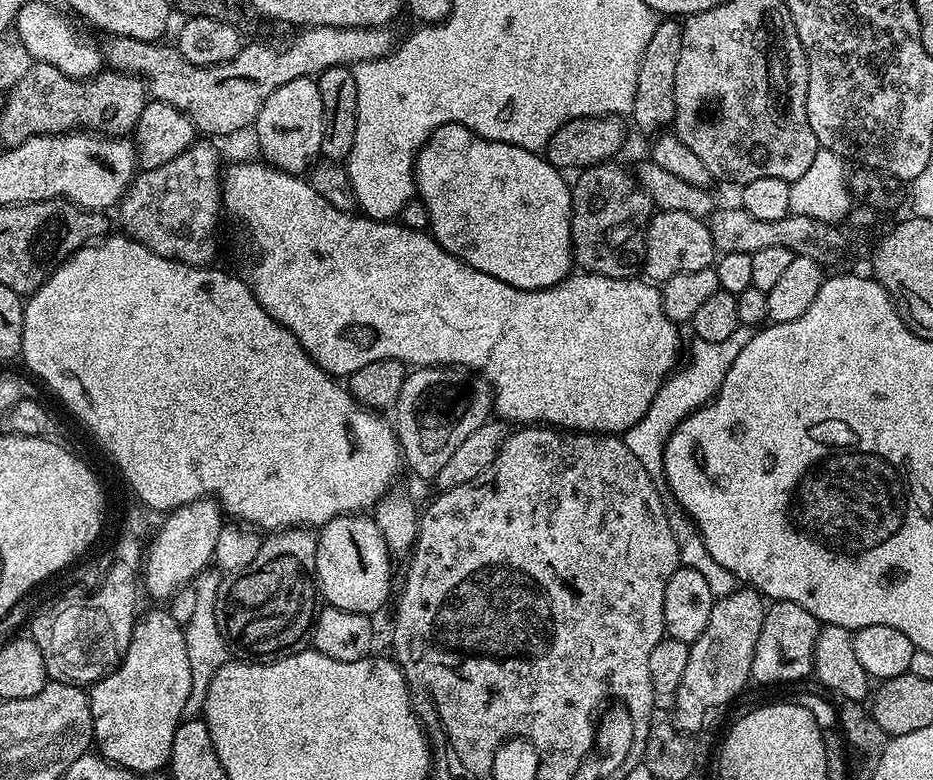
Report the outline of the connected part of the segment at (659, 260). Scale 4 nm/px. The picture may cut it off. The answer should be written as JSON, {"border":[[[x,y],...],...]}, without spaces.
{"border":[[[682,210],[657,211],[644,235],[642,272],[649,281],[663,282],[674,278],[674,274],[713,267],[717,256],[714,238],[710,238],[710,230],[701,217]]]}

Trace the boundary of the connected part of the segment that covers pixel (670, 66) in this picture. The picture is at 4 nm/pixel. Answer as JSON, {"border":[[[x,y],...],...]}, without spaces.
{"border":[[[661,19],[657,23],[654,35],[650,38],[650,43],[646,46],[646,54],[642,54],[642,62],[638,66],[638,86],[634,90],[634,106],[630,119],[644,132],[655,133],[675,121],[674,74],[678,74],[678,54],[682,54],[683,33],[684,29],[679,19]]]}

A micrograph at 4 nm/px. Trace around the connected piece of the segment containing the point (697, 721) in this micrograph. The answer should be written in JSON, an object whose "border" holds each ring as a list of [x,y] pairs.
{"border":[[[751,586],[737,587],[736,591],[730,593],[728,596],[721,596],[713,603],[712,613],[710,614],[710,622],[706,622],[706,630],[702,630],[702,634],[689,647],[688,653],[690,659],[686,662],[686,671],[682,674],[682,682],[678,682],[678,690],[674,697],[676,703],[676,716],[674,715],[674,723],[681,732],[685,734],[693,734],[704,724],[704,719],[711,714],[715,708],[720,708],[723,704],[728,704],[740,691],[744,688],[744,683],[749,683],[752,674],[752,663],[754,662],[754,646],[758,646],[758,634],[762,634],[762,622],[764,621],[764,613],[766,611],[765,601],[762,599],[759,592]]]}

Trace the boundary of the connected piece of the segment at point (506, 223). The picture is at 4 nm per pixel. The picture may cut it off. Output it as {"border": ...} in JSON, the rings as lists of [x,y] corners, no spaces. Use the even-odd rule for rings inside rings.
{"border":[[[443,124],[435,128],[429,134],[428,141],[420,147],[420,151],[416,154],[414,171],[416,173],[416,196],[426,206],[430,235],[450,255],[458,257],[464,264],[474,266],[474,270],[478,270],[482,274],[490,274],[494,278],[522,290],[549,288],[568,279],[574,268],[574,257],[572,255],[572,190],[569,181],[564,181],[565,173],[551,164],[541,153],[531,152],[522,146],[514,146],[506,142],[487,140],[461,124]]]}

